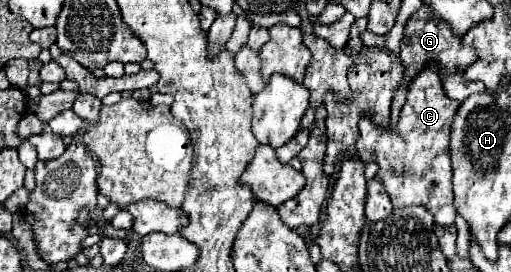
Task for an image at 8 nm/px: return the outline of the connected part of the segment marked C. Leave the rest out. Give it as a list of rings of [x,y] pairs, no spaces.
[[[434,66],[422,70],[416,80],[408,86],[406,104],[402,106],[398,132],[390,132],[384,138],[366,138],[360,134],[356,150],[362,162],[376,162],[380,182],[384,184],[392,204],[396,208],[424,206],[434,214],[436,224],[454,224],[456,208],[452,204],[452,168],[450,168],[450,126],[458,110],[458,102],[448,98],[442,90],[442,80]]]

